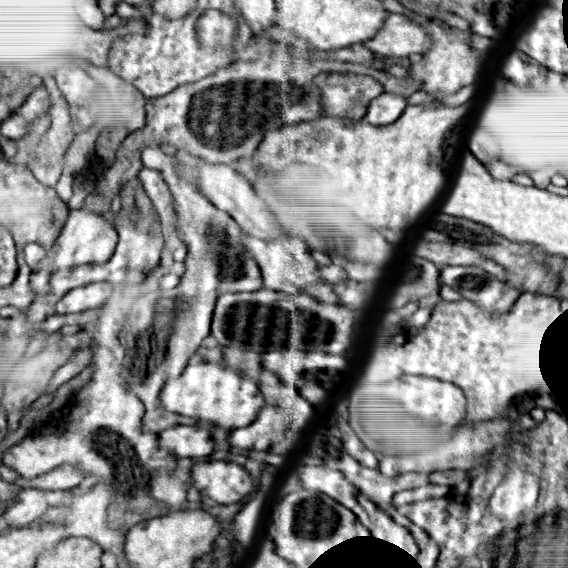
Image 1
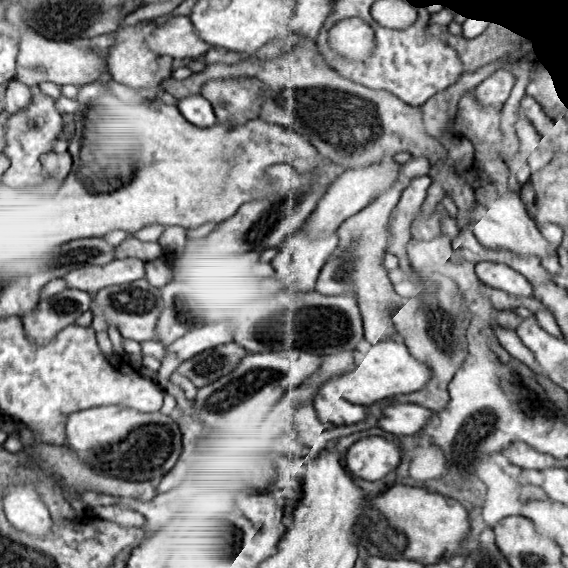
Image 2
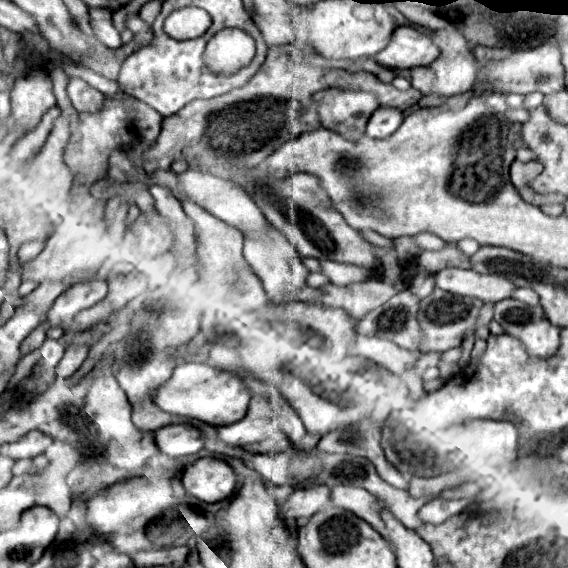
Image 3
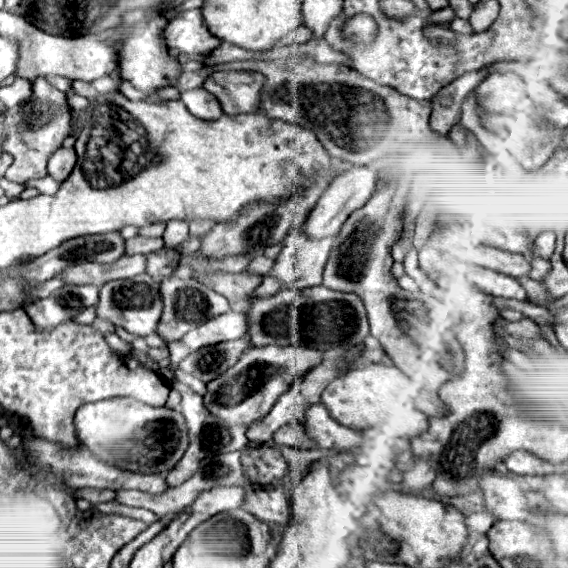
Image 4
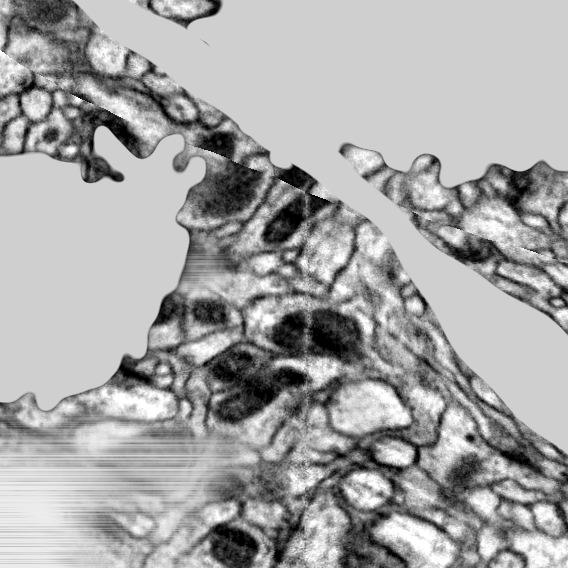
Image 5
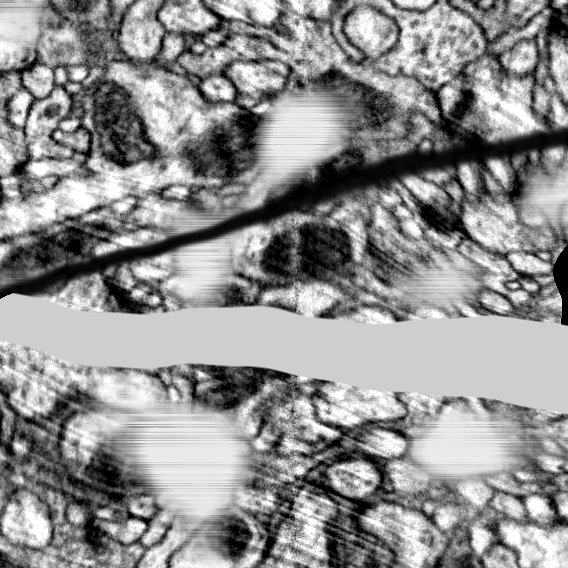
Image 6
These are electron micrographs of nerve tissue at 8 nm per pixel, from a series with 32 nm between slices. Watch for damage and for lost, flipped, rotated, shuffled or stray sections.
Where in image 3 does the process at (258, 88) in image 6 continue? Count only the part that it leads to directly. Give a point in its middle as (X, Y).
(346, 114)

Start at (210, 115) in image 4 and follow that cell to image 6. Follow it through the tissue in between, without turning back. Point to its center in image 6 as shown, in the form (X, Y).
(215, 90)

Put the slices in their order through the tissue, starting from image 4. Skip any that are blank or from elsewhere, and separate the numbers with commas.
4, 1, 2, 3, 5, 6

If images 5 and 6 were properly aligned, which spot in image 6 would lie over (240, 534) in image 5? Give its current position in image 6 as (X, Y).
(234, 521)

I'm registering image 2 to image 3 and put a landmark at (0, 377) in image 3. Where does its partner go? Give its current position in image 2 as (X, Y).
(552, 387)

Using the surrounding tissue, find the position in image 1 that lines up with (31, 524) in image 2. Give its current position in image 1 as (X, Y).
(513, 504)

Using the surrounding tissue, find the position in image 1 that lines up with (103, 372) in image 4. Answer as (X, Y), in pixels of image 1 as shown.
(431, 349)

